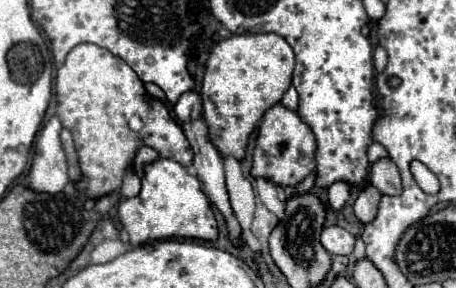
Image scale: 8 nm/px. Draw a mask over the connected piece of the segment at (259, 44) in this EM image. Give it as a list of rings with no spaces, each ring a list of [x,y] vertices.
[[[277,33],[233,35],[223,39],[209,55],[205,75],[199,87],[203,97],[203,119],[209,129],[209,139],[221,157],[245,157],[249,135],[263,113],[277,105],[291,85],[295,55],[291,45]]]

